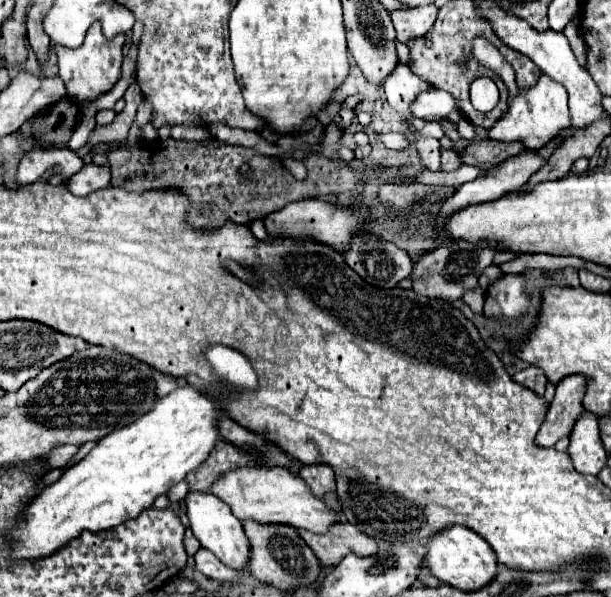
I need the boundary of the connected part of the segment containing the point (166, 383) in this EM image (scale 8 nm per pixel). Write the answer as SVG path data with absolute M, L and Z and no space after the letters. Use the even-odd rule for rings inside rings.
M156 371L152 377L154 377L154 385L156 385L156 387L154 387L154 389L156 389L156 399L158 399L158 397L164 397L164 395L168 395L170 391L186 385L184 379L176 379L176 377L158 373L158 371Z

